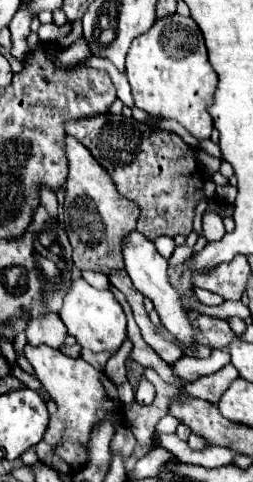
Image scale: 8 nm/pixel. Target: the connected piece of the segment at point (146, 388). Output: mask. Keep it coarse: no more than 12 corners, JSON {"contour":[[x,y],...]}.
{"contour":[[141,378],[135,400],[139,404],[151,404],[155,388],[147,378]]}

